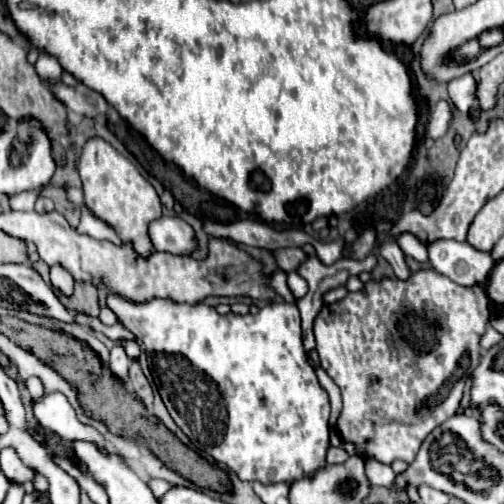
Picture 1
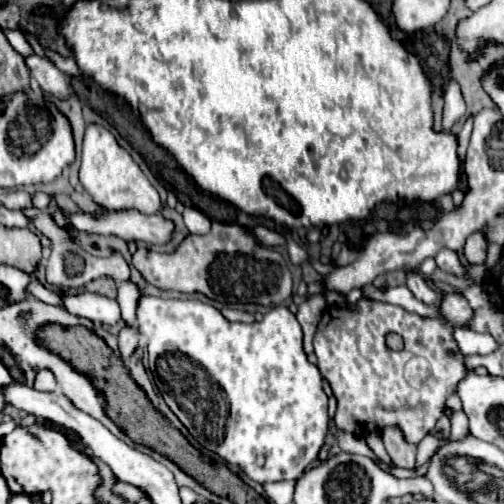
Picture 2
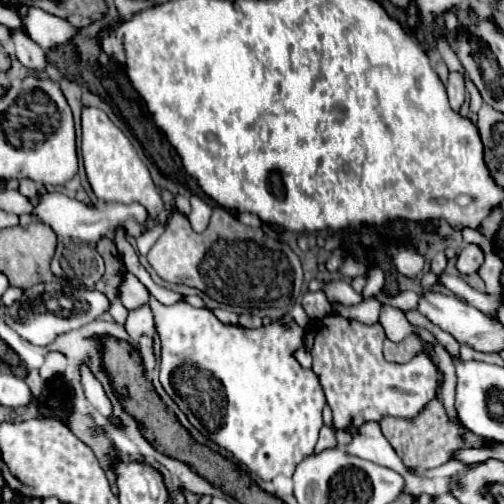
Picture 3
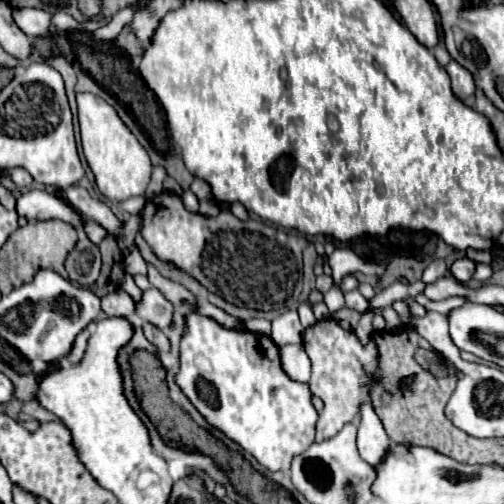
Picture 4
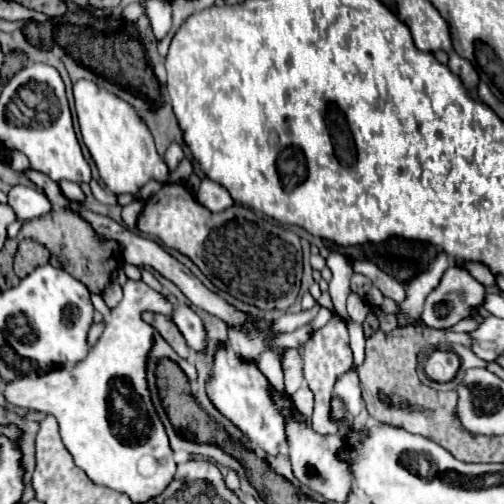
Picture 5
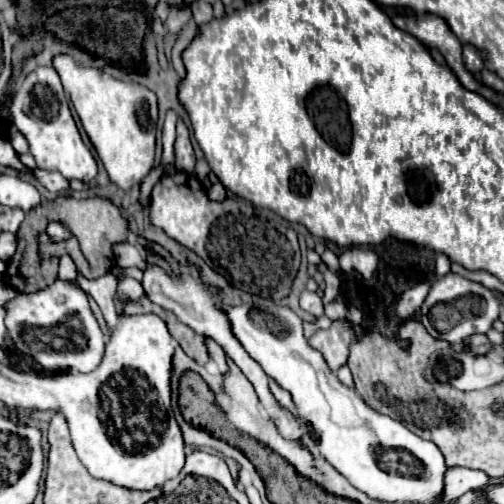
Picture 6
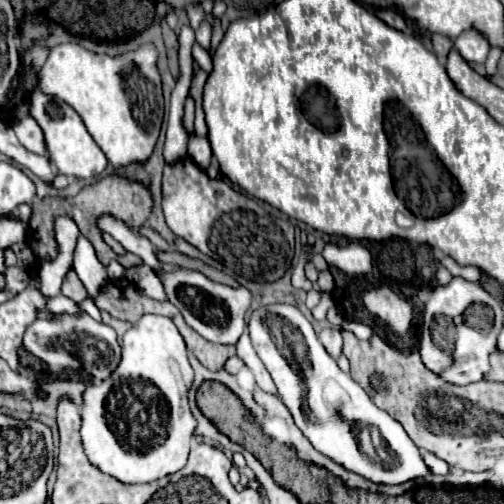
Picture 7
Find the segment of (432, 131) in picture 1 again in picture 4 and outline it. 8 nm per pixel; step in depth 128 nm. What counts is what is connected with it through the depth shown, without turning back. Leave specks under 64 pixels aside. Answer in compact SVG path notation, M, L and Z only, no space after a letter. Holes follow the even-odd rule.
M450 60L450 64L446 66L446 72L448 72L450 80L452 80L452 90L460 100L464 100L466 96L474 94L474 88L476 88L474 78L464 66L456 64L456 60Z

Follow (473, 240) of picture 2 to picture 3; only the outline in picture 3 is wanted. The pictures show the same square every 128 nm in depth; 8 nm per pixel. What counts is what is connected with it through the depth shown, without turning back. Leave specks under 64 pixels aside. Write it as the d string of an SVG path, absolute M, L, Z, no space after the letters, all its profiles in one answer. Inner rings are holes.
M468 244L460 252L456 268L458 268L460 274L476 274L478 268L482 266L482 262L484 262L482 250L478 246L474 246L474 244Z

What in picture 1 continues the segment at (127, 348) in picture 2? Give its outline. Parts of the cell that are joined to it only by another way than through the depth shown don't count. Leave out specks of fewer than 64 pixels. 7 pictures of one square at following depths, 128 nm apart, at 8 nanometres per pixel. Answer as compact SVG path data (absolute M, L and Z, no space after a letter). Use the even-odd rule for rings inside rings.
M116 344L112 350L110 350L110 368L112 372L124 382L126 380L126 374L128 374L128 368L130 368L130 358L126 356L126 350L122 344Z

